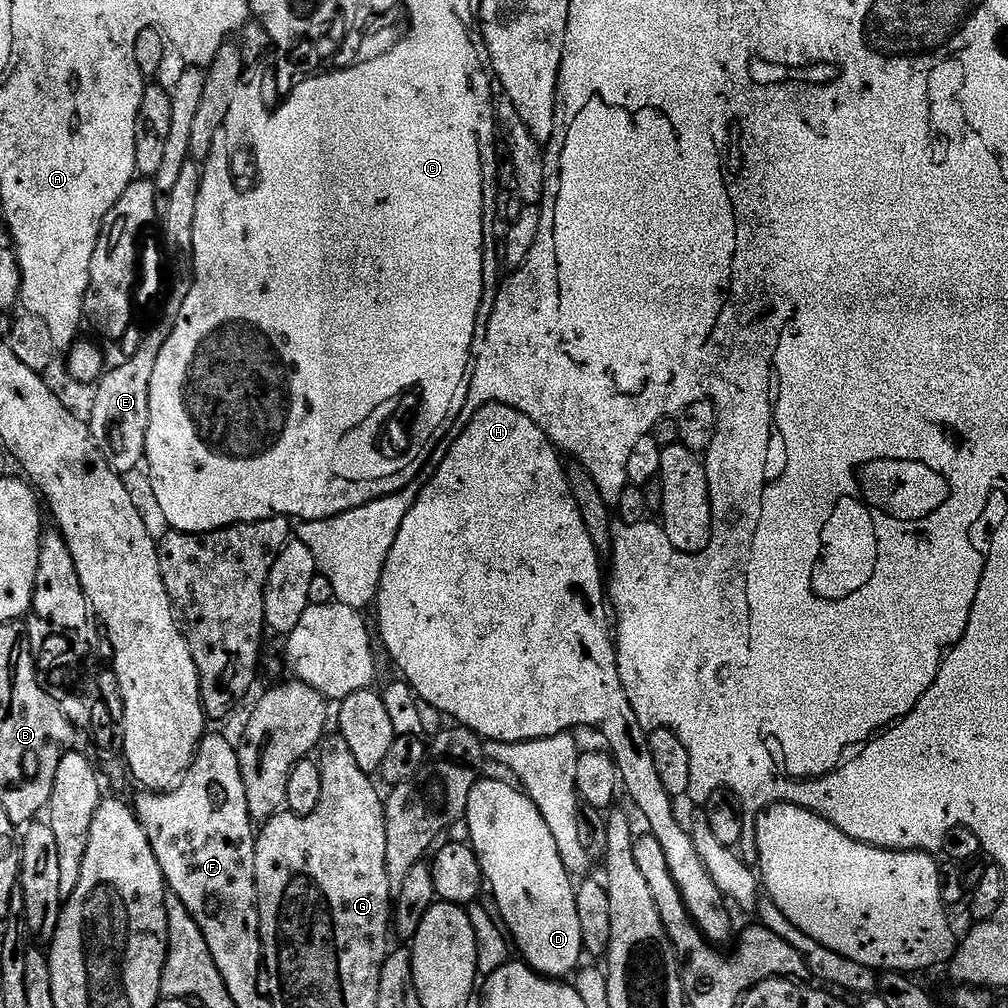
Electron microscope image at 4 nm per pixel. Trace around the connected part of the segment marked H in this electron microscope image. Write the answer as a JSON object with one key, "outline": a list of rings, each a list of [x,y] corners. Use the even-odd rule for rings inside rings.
{"outline":[[[486,404],[471,413],[469,420],[472,421],[461,430],[460,437],[449,446],[444,461],[436,468],[436,473],[433,471],[428,477],[427,484],[421,487],[406,518],[402,518],[398,538],[394,538],[394,546],[386,558],[386,566],[380,579],[380,591],[377,592],[374,601],[376,616],[380,619],[380,636],[384,639],[384,648],[392,655],[393,662],[400,667],[399,675],[407,681],[425,705],[428,703],[430,707],[453,716],[456,719],[453,721],[457,725],[469,728],[485,741],[501,740],[507,744],[520,744],[524,740],[541,740],[571,733],[577,730],[576,728],[601,728],[608,739],[607,751],[612,759],[618,762],[619,783],[623,791],[624,788],[628,791],[628,796],[636,803],[637,810],[644,815],[644,820],[648,823],[647,831],[654,838],[658,838],[662,854],[666,854],[666,866],[670,866],[670,874],[678,886],[689,918],[709,942],[716,946],[724,946],[732,936],[729,905],[703,866],[698,851],[695,850],[691,831],[680,826],[674,816],[673,796],[666,790],[666,786],[662,786],[654,763],[654,753],[650,750],[649,729],[644,728],[642,722],[638,722],[638,714],[634,714],[634,706],[630,706],[630,698],[626,698],[626,690],[622,686],[622,678],[616,665],[614,632],[610,627],[610,608],[606,603],[606,580],[605,577],[604,580],[600,577],[602,556],[597,552],[594,542],[590,542],[586,522],[582,522],[582,514],[578,514],[578,502],[574,502],[574,494],[570,490],[565,461],[560,461],[561,453],[546,433],[534,426],[534,422],[526,418],[526,414],[510,406]]]}

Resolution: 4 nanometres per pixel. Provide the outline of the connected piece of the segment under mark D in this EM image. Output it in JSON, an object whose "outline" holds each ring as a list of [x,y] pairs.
{"outline":[[[477,779],[470,790],[466,813],[470,847],[476,852],[487,887],[498,902],[507,935],[524,955],[523,963],[541,976],[568,978],[581,967],[580,956],[585,955],[575,905],[577,889],[538,806],[527,792],[512,784]]]}

